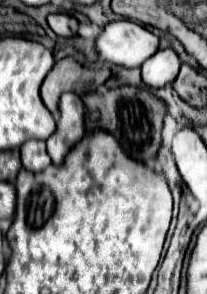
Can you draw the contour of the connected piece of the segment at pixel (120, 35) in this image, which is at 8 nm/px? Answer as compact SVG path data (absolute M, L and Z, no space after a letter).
M113 21L105 25L97 37L97 51L103 61L121 67L141 67L155 51L159 51L159 37L139 23Z

